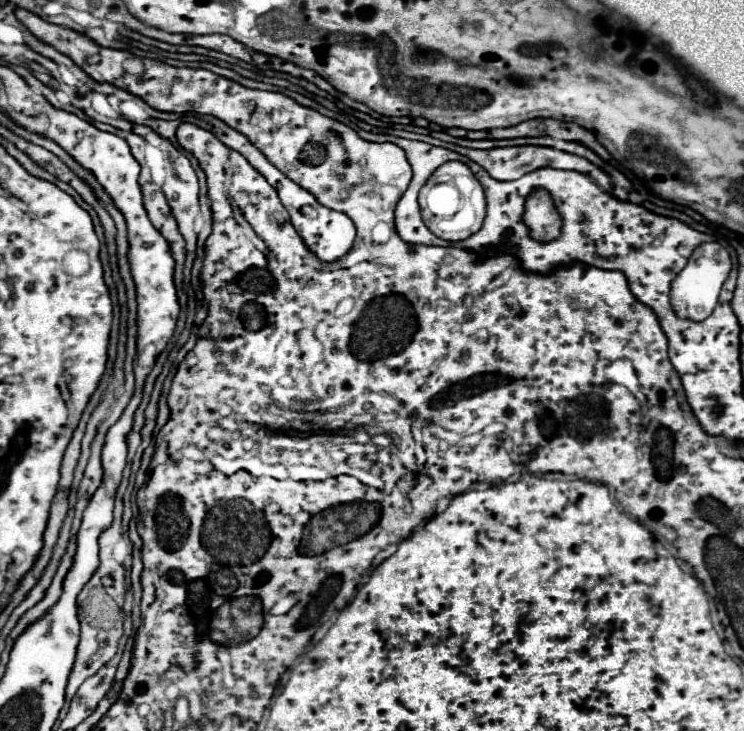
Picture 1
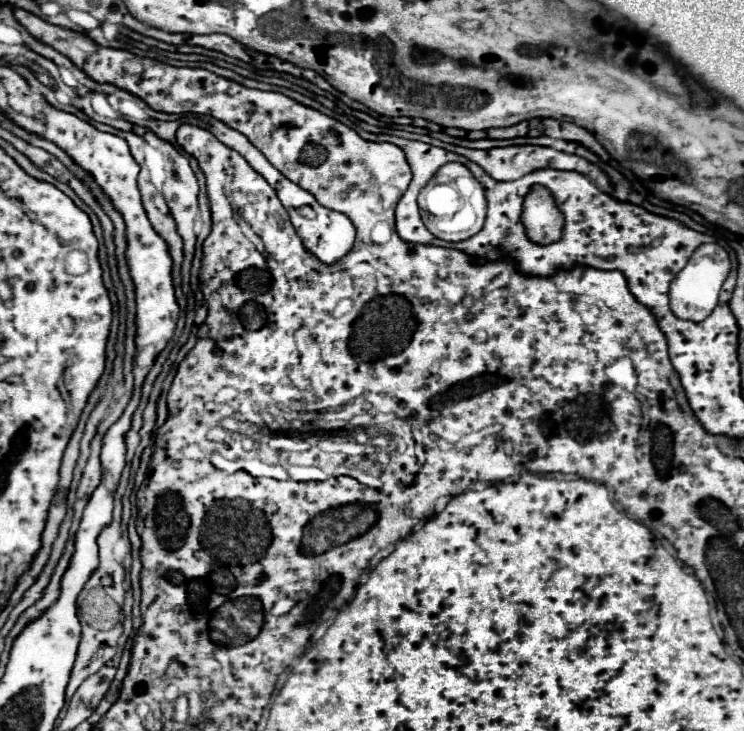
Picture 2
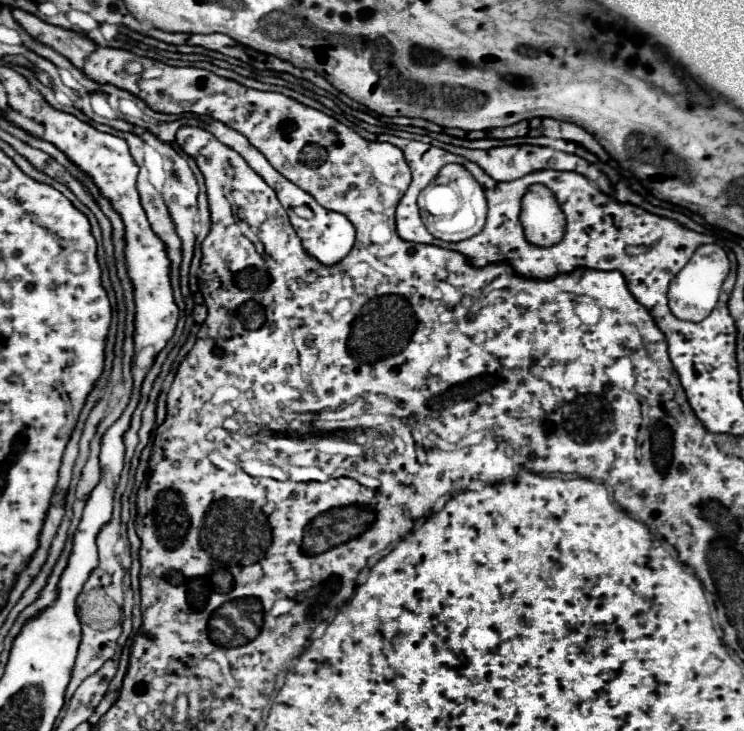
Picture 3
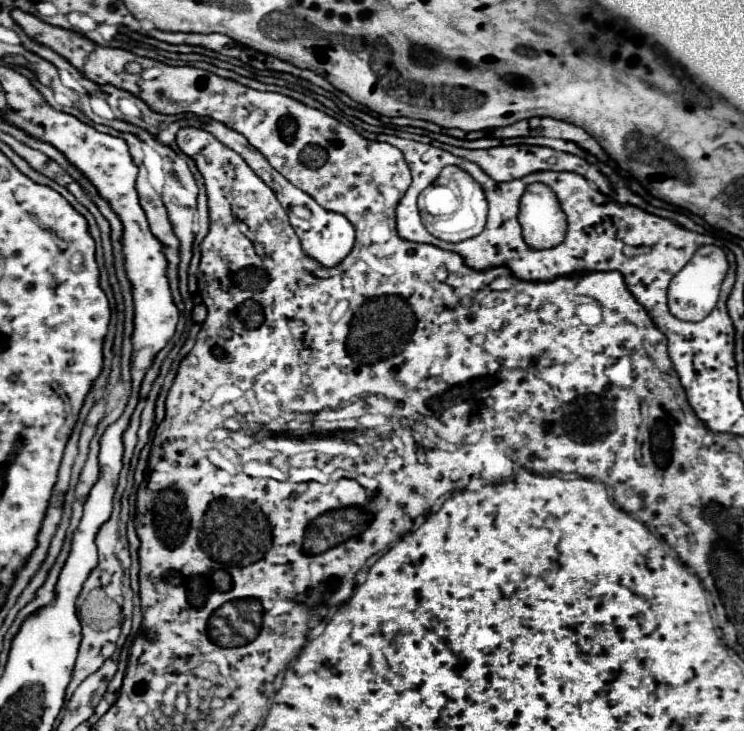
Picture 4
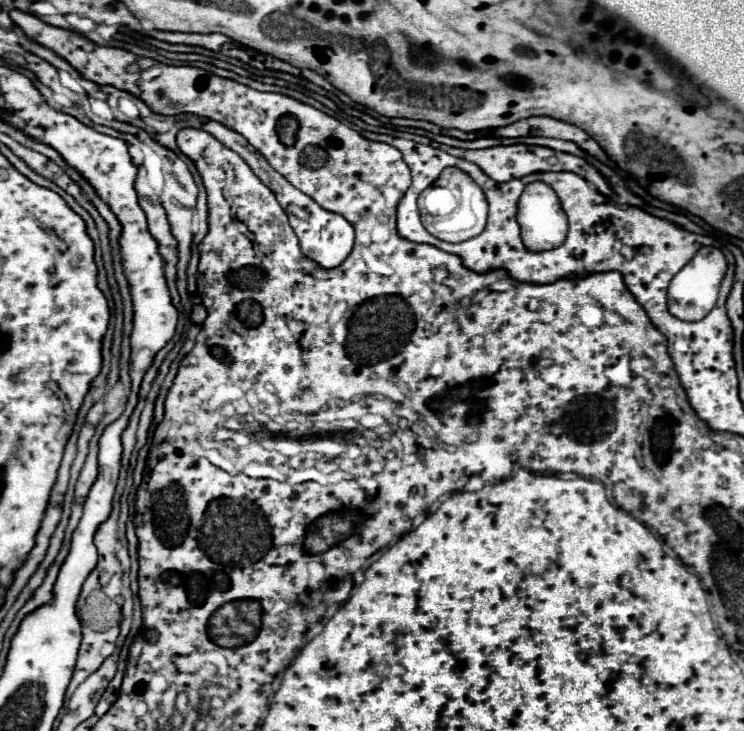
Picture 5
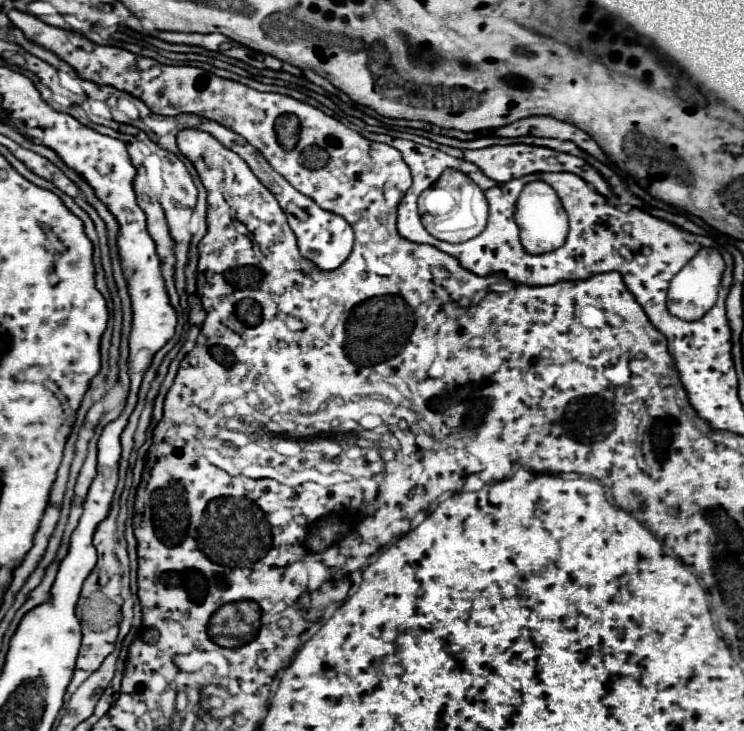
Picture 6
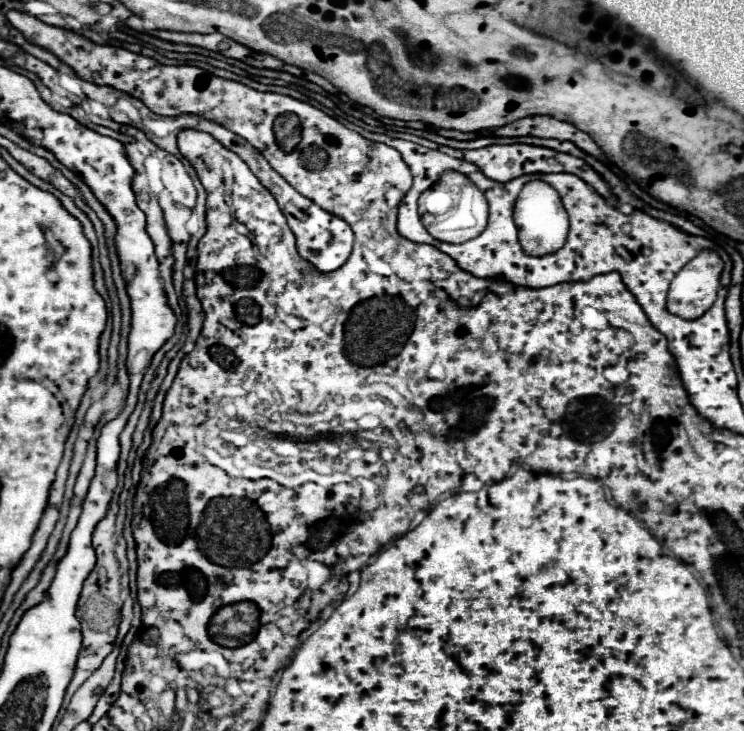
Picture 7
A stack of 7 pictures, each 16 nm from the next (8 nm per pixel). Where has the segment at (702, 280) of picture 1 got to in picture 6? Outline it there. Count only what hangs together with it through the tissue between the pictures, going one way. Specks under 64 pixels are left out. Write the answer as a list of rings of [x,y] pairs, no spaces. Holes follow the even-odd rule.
[[[702,248],[670,282],[668,310],[682,320],[700,320],[715,304],[726,262],[716,248]]]

